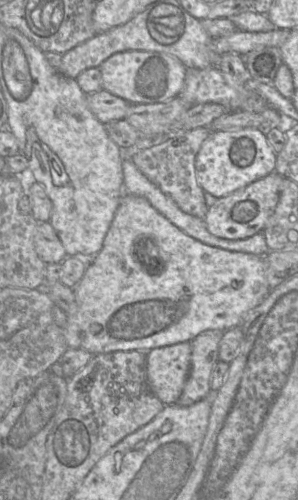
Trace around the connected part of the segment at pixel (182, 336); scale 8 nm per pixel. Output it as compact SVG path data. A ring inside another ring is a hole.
M128 193L122 194L102 249L86 260L85 274L74 287L76 311L68 313L63 333L68 348L83 349L93 355L114 351L148 352L190 342L207 330L226 331L241 326L245 316L271 291L265 277L264 256L204 244L172 224L146 198ZM156 248L159 254L157 269L150 267L151 260L156 258Z

